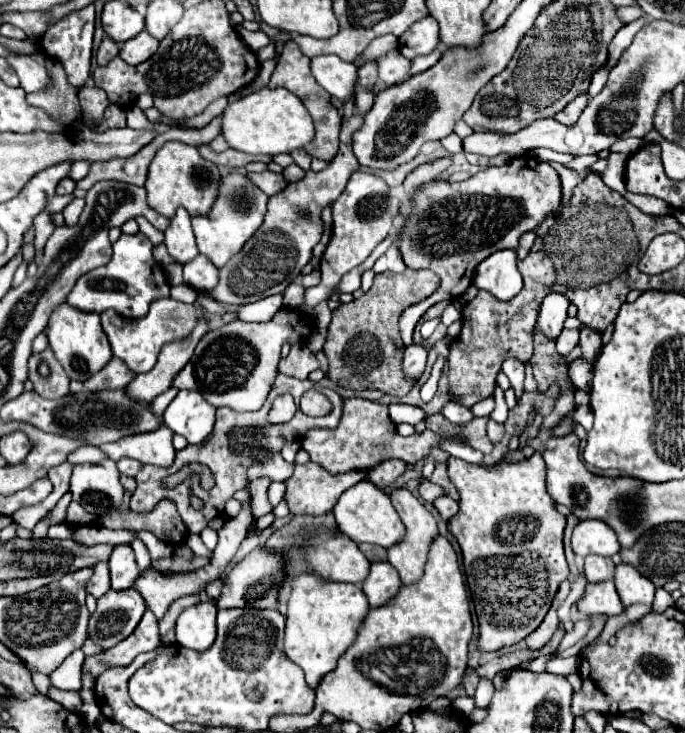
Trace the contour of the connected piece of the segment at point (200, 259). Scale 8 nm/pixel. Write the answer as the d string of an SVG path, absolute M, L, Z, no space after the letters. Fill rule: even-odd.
M199 254L193 260L183 264L183 282L193 286L199 292L209 290L211 286L215 286L217 280L219 280L219 270L203 254Z

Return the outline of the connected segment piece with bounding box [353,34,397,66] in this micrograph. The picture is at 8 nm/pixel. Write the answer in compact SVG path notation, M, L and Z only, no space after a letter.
M387 34L387 36L379 36L379 38L375 38L369 46L367 46L367 50L363 52L363 54L359 54L357 58L355 58L355 66L363 66L365 62L371 62L371 60L375 60L375 58L379 58L381 54L387 54L389 50L395 50L397 48L397 36L393 36L393 34Z

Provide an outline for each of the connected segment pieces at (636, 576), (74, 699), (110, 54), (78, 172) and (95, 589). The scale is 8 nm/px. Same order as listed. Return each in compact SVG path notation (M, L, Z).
M619 564L615 568L615 586L623 606L631 604L651 604L655 586L651 580L641 576L635 568L627 564Z
M53 686L49 688L49 698L61 703L66 709L72 712L78 712L82 705L78 692L57 690Z
M103 38L101 46L97 50L97 64L99 66L109 64L117 54L119 54L119 44L115 40L111 40L111 38Z
M73 162L71 166L73 166L73 168L69 170L69 178L75 180L75 182L81 180L81 178L85 178L85 176L87 176L87 170L91 168L89 162Z
M99 564L99 566L95 566L93 576L87 584L87 592L95 598L101 598L109 590L111 590L111 584L109 584L109 574L107 574L107 564Z

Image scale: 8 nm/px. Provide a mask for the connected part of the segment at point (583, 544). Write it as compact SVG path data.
M581 520L573 530L571 546L579 556L613 556L621 548L615 530L611 530L611 526L607 526L603 520Z

